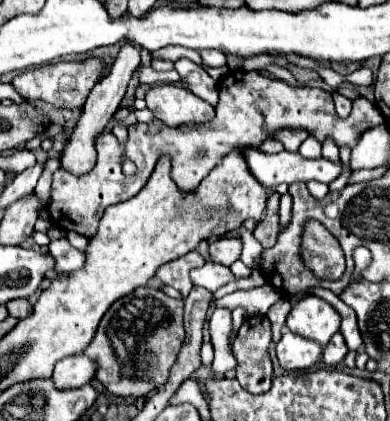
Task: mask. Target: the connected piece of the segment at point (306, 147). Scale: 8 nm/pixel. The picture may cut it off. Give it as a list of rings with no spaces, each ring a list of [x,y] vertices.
[[[310,135],[310,137],[300,145],[298,153],[302,153],[302,155],[304,155],[304,157],[308,157],[308,159],[314,159],[314,157],[322,155],[322,153],[320,153],[320,149],[322,149],[322,145],[318,143],[318,139]]]

